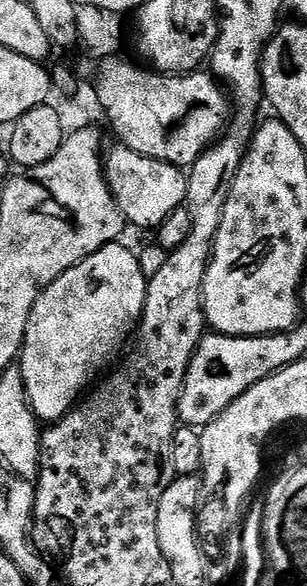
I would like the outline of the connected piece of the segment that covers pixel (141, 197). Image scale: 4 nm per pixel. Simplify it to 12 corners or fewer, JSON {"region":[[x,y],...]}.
{"region":[[123,145],[104,173],[125,220],[160,228],[185,206],[188,176]]}

